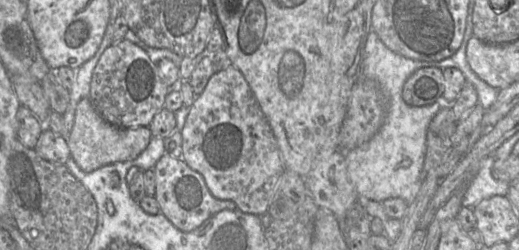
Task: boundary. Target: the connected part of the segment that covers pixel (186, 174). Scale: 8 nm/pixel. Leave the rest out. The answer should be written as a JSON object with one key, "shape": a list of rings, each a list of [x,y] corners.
{"shape":[[[165,153],[153,167],[155,193],[153,197],[163,214],[177,229],[190,232],[202,225],[212,215],[222,210],[236,210],[234,202],[212,196],[201,174],[191,169],[182,158]]]}

